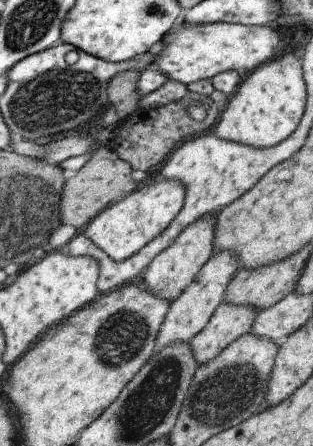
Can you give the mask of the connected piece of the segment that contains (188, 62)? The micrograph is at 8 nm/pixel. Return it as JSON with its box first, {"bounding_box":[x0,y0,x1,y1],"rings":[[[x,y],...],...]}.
{"bounding_box":[149,22,281,85],"rings":[[[179,22],[162,37],[158,50],[149,66],[155,66],[167,80],[179,81],[183,85],[197,80],[209,80],[216,73],[236,71],[244,77],[260,63],[274,58],[281,45],[281,37],[268,26],[244,26],[227,22],[193,25]]]}

